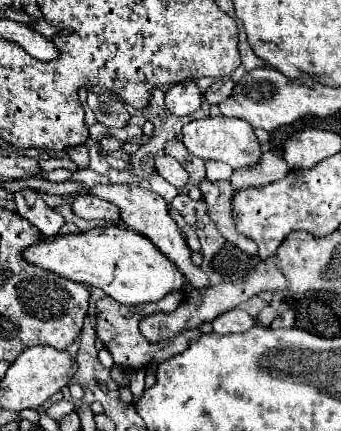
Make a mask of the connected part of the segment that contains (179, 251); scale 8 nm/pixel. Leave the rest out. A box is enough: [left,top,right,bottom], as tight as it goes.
[88,185,210,289]

